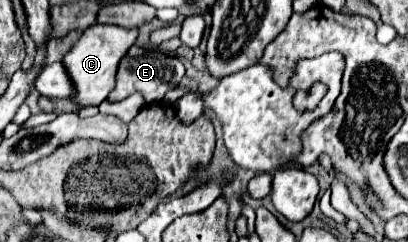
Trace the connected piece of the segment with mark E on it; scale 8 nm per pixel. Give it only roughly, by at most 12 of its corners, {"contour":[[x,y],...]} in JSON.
{"contour":[[132,45],[108,101],[162,101],[180,85],[178,57]]}

